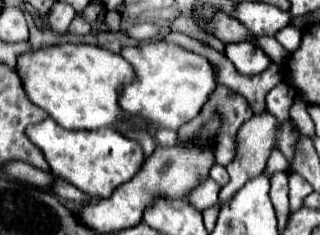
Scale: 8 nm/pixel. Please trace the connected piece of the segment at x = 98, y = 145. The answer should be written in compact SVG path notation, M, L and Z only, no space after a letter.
M46 118L38 124L26 128L28 140L42 150L50 172L58 178L64 178L82 192L96 194L100 198L112 196L112 192L134 178L134 174L144 164L144 154L138 142L120 136L112 128L100 128L100 132L68 132L60 128L54 120Z

